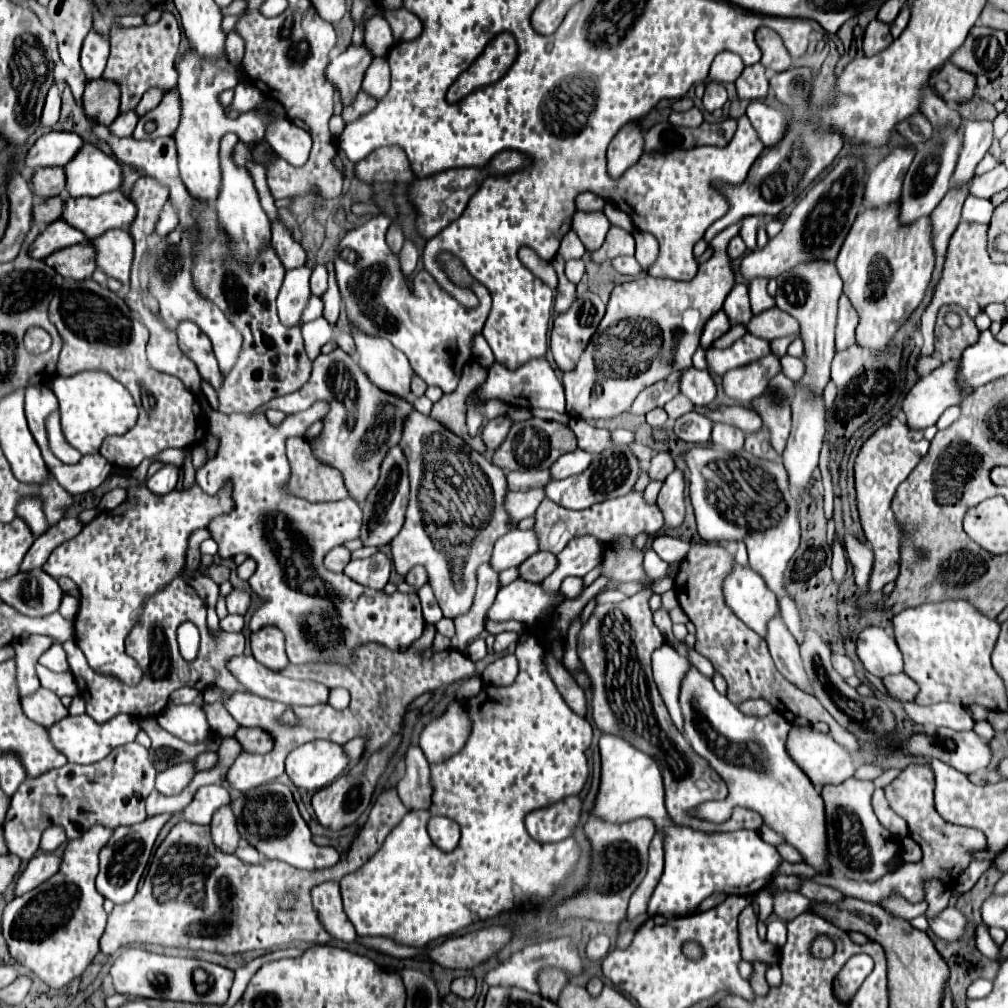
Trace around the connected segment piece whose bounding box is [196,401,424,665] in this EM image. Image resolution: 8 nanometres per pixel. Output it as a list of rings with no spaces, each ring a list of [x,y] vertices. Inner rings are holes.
[[[318,401],[308,411],[288,415],[280,425],[272,425],[264,413],[232,413],[224,415],[212,411],[208,415],[208,431],[218,437],[220,445],[214,455],[202,469],[196,471],[196,481],[204,493],[212,496],[224,485],[224,481],[234,481],[234,501],[236,507],[232,513],[224,517],[216,517],[208,529],[218,543],[218,555],[228,557],[228,549],[238,549],[238,553],[246,553],[256,561],[256,575],[250,577],[250,589],[258,597],[254,613],[250,617],[250,631],[260,631],[262,627],[274,625],[286,637],[286,653],[292,665],[306,663],[338,663],[340,659],[352,659],[354,651],[366,643],[378,643],[388,647],[390,651],[408,649],[414,641],[422,637],[424,617],[420,609],[420,599],[416,593],[404,595],[394,593],[386,595],[384,591],[374,591],[358,585],[346,575],[330,573],[324,567],[324,557],[330,549],[344,545],[346,541],[358,539],[362,529],[362,509],[354,499],[342,499],[334,503],[310,503],[306,499],[298,499],[288,491],[290,465],[284,455],[286,437],[304,435],[304,431],[324,417],[328,409],[326,401]]]

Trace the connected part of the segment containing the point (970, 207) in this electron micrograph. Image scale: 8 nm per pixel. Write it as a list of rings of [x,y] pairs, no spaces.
[[[966,199],[966,205],[962,209],[964,221],[976,221],[976,223],[988,223],[992,217],[994,205],[986,199]]]

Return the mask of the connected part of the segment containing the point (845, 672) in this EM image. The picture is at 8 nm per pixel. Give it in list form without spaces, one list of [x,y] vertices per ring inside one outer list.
[[[832,653],[832,665],[842,677],[852,677],[854,675],[854,663],[848,655],[844,653]]]

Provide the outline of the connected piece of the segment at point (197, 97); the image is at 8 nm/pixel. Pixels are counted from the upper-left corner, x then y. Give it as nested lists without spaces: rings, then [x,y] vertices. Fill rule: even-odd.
[[[194,51],[186,53],[182,57],[182,63],[178,65],[178,89],[182,99],[182,121],[178,131],[174,133],[176,147],[178,147],[178,167],[180,177],[188,191],[198,199],[214,201],[218,197],[220,189],[220,165],[218,165],[218,143],[224,133],[233,132],[244,143],[256,143],[264,139],[266,127],[276,119],[288,119],[286,109],[280,103],[270,105],[264,101],[260,107],[250,109],[242,113],[238,119],[228,119],[222,111],[222,105],[218,101],[218,95],[224,89],[236,87],[236,67],[226,61],[210,63],[200,59]]]

